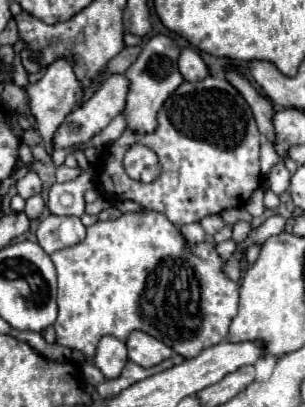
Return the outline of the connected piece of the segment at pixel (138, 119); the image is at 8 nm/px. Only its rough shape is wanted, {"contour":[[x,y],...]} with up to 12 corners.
{"contour":[[154,35],[126,71],[126,127],[154,133],[182,83],[178,45]]}

